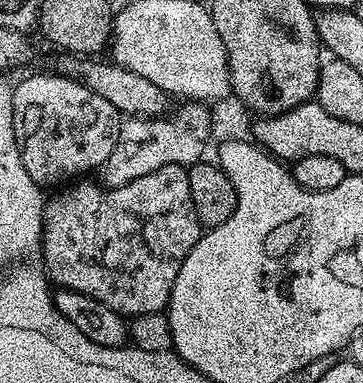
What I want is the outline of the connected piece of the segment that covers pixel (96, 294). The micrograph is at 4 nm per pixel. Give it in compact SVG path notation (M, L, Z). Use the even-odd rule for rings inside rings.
M181 164L162 166L161 169L154 170L153 173L149 173L144 177L134 178L127 185L107 188L106 190L100 187L98 183L96 183L97 185L79 183L83 182L75 182L67 186L72 186L72 188L64 187L62 190L59 190L64 190L64 192L57 193L52 200L50 197L43 205L43 238L41 241L43 261L41 261L41 267L48 281L52 285L58 286L59 288L67 288L69 291L76 292L77 294L89 294L89 298L97 298L97 302L109 306L109 310L113 310L125 318L164 311L171 297L173 282L181 270L181 262L185 262L185 258L189 258L189 250L193 250L193 246L197 246L201 235L201 227L197 214L194 212L193 202L191 201L187 168Z

